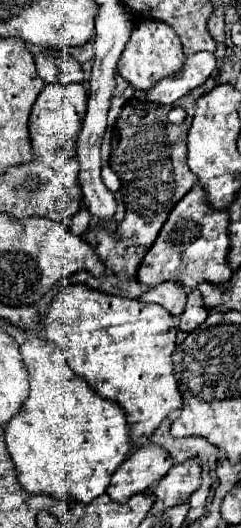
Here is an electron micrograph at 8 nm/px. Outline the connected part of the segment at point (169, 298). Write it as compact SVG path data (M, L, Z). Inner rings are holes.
M163 282L159 286L155 286L153 290L147 290L145 294L141 294L139 298L141 302L153 302L163 306L169 314L179 316L185 310L185 300L187 296L183 294L183 288L175 282Z

